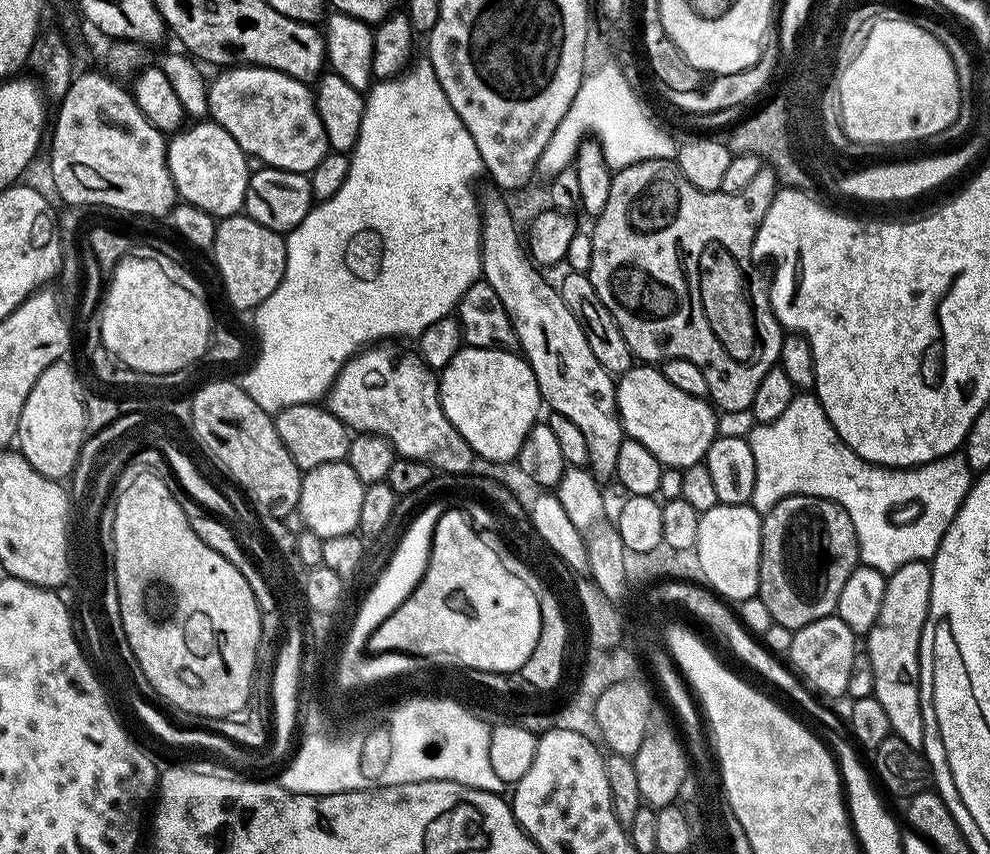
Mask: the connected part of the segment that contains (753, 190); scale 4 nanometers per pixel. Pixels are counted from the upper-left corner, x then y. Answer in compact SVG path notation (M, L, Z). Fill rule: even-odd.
M643 160L619 169L613 175L610 198L606 198L606 206L602 206L602 214L595 217L593 223L596 225L592 228L592 257L588 260L586 275L590 278L594 290L598 290L598 298L602 298L606 310L610 310L618 330L622 330L622 338L626 338L633 357L640 362L666 360L694 362L694 366L698 366L698 370L702 370L702 374L706 374L708 396L711 403L721 413L723 413L722 411L747 413L751 409L754 394L758 390L758 382L762 382L762 378L766 378L766 374L771 368L777 367L782 342L786 335L785 329L772 312L769 285L762 277L756 276L756 268L752 265L754 263L752 254L754 238L758 234L760 223L770 210L772 199L776 196L777 191L776 173L768 166L762 169L750 186L746 186L746 190L742 190L738 194L726 194L722 191L703 192L698 190L698 186L691 184L671 160Z

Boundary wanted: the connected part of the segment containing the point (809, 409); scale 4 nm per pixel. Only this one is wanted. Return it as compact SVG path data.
M797 394L781 417L769 424L756 424L753 429L752 436L747 437L750 450L754 450L756 471L756 485L750 501L752 507L766 514L787 496L816 496L820 500L833 500L839 508L846 510L854 526L861 561L885 574L894 573L915 560L931 561L974 483L968 459L959 451L914 468L885 468L882 464L863 460L836 433L826 410L812 394Z

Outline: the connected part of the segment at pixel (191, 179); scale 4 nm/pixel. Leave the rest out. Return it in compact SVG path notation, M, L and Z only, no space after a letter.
M215 122L207 123L181 127L167 141L168 169L176 187L176 195L183 203L206 210L217 218L234 216L244 206L250 160L223 126Z

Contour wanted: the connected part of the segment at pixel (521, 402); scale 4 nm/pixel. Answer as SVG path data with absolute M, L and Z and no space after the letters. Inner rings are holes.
M461 347L460 352L454 354L454 358L450 358L448 365L439 373L438 387L440 405L446 418L455 426L458 434L466 438L466 442L481 461L515 461L520 455L520 447L526 434L530 434L530 430L541 419L542 397L538 382L534 378L534 370L523 355L512 350Z

